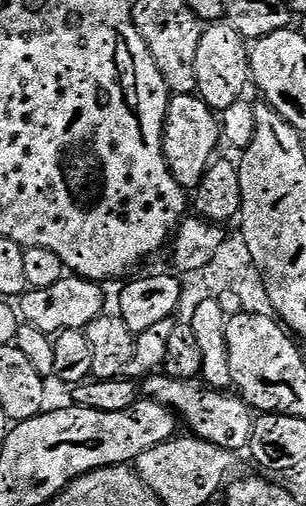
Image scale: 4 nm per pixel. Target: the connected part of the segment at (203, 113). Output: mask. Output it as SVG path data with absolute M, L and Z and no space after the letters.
M174 95L166 115L166 129L163 136L163 147L166 163L178 184L187 189L197 189L205 178L206 172L215 162L218 154L218 143L223 142L219 116L202 100L202 96Z

